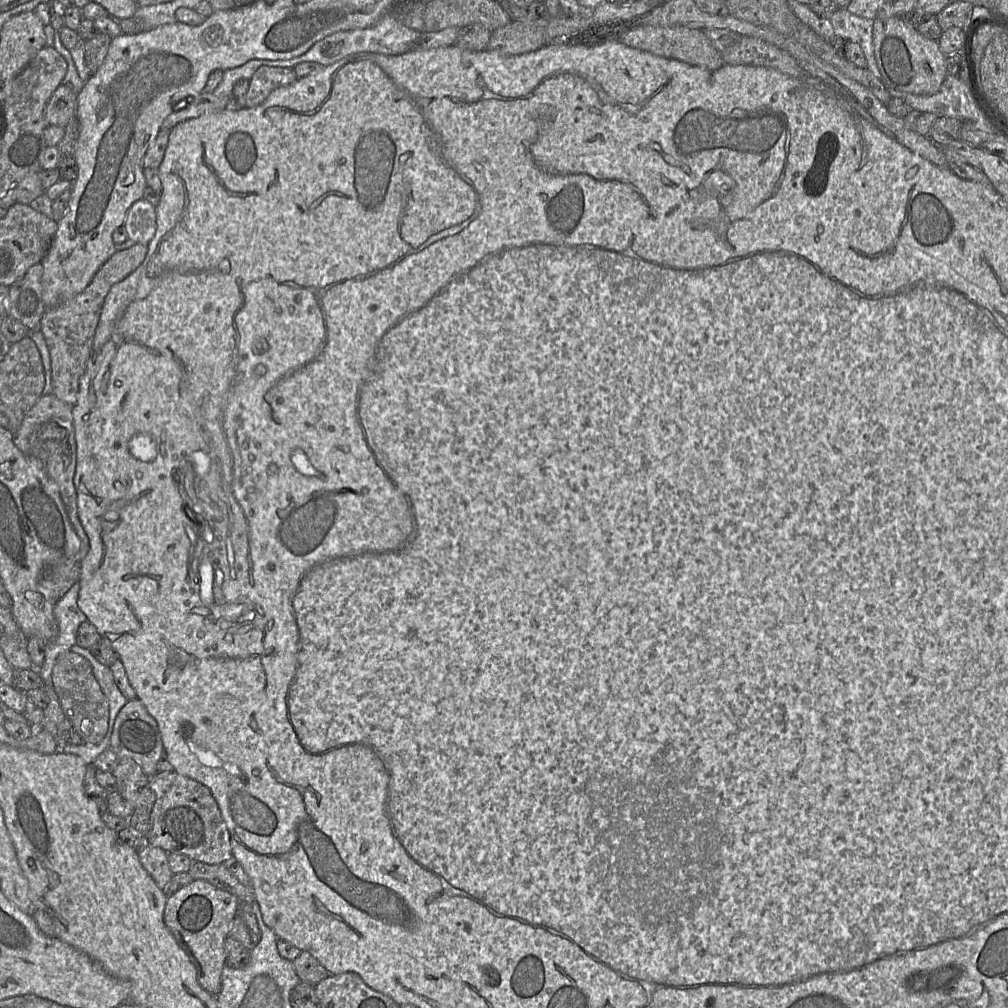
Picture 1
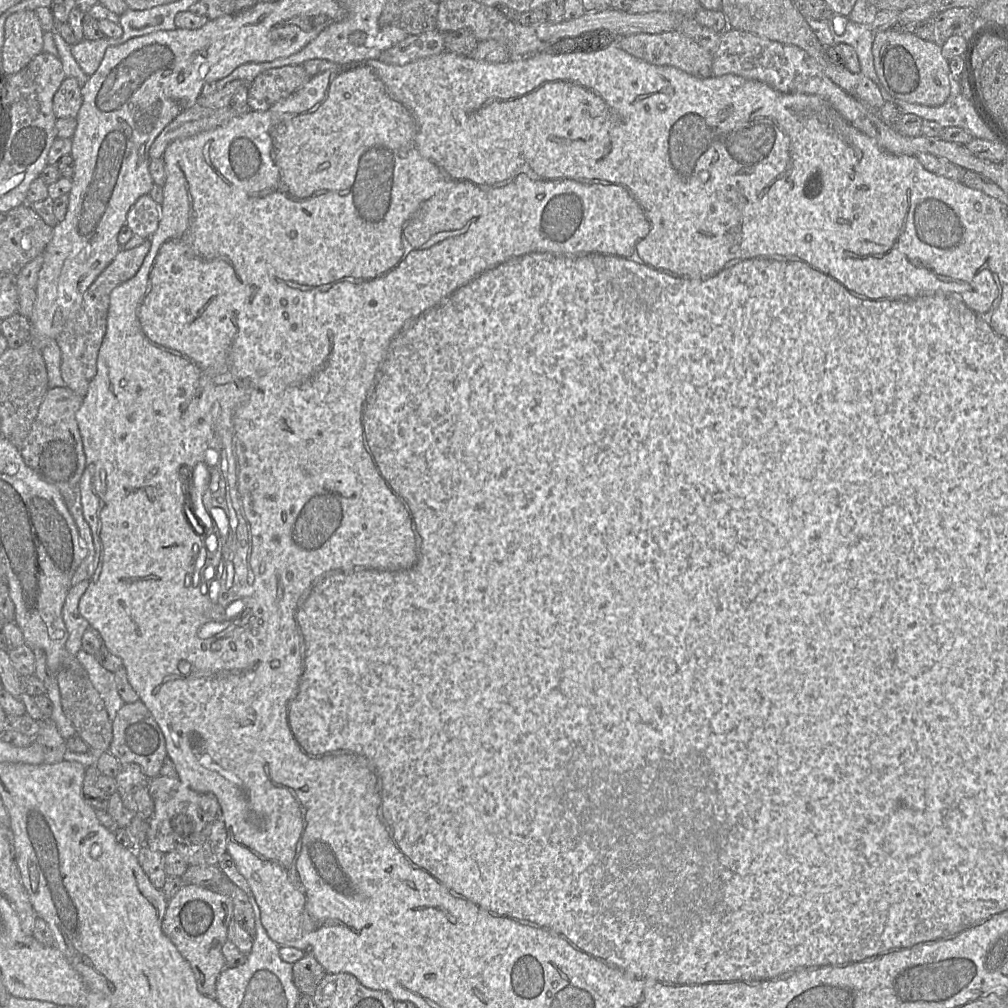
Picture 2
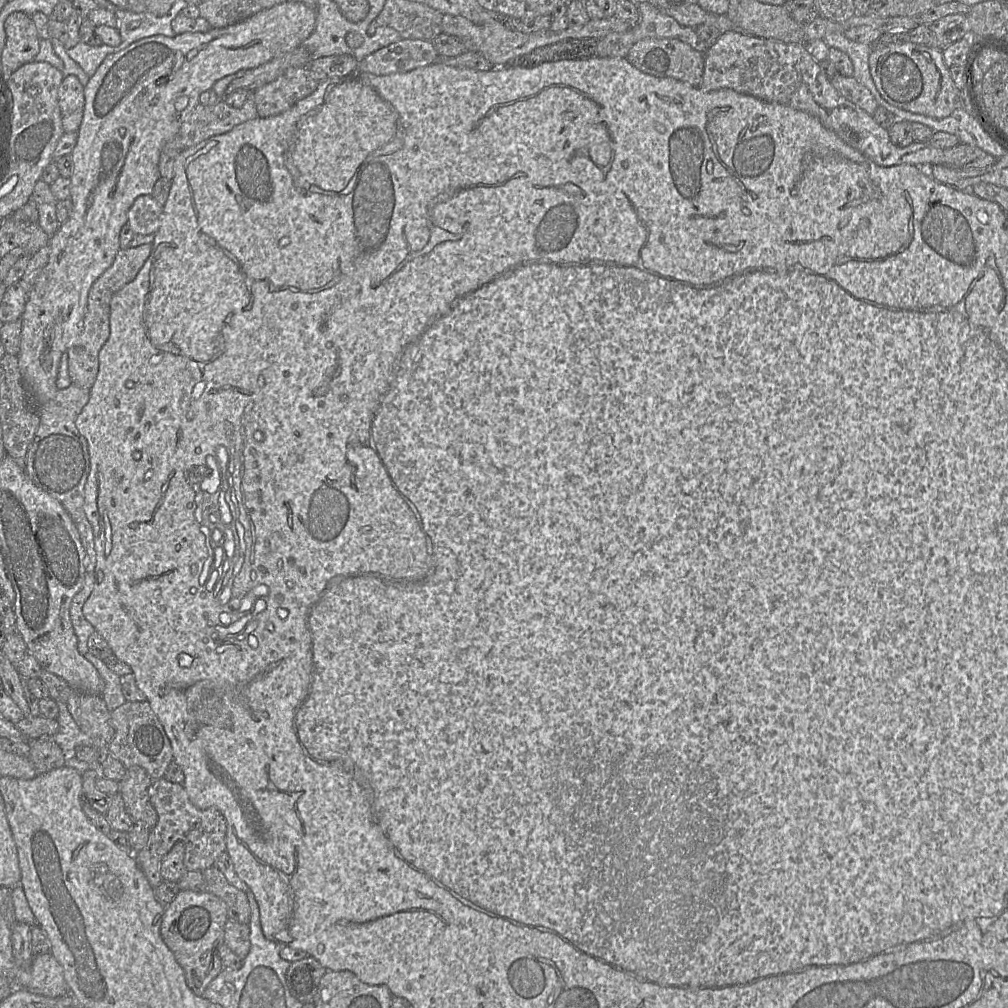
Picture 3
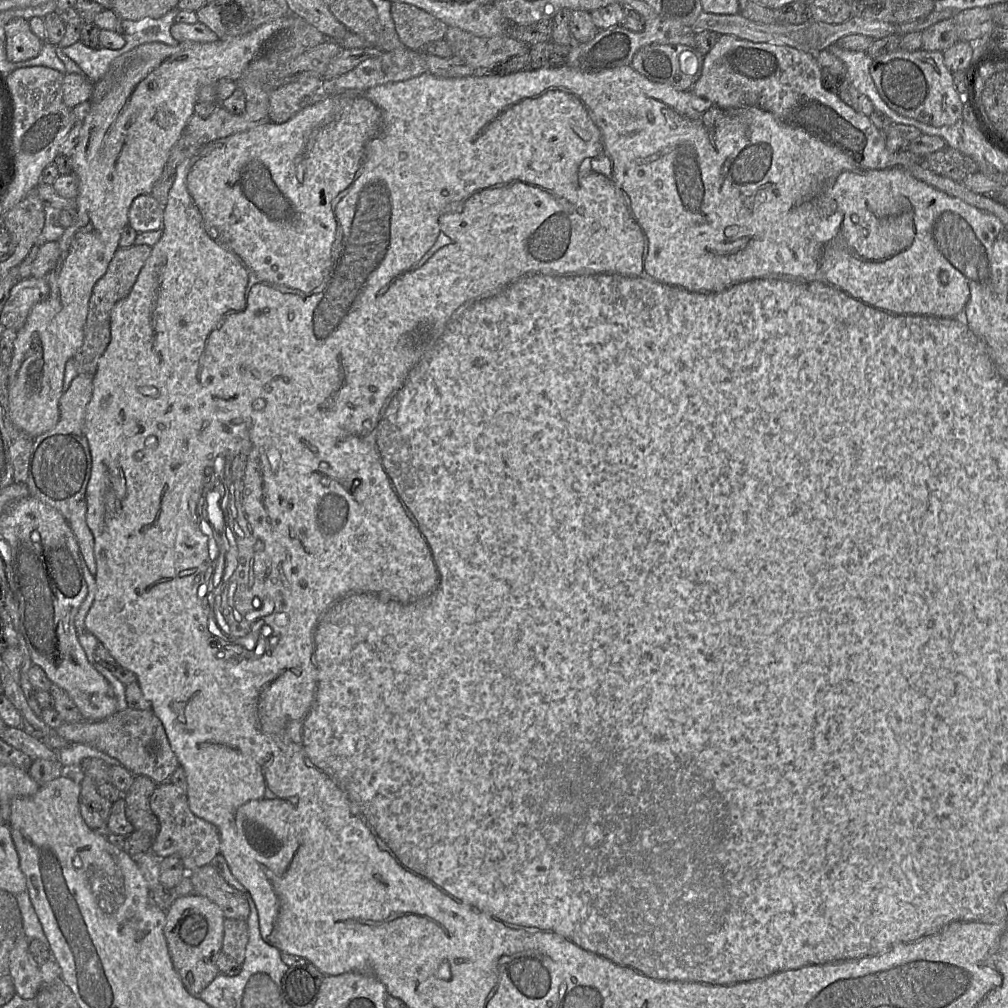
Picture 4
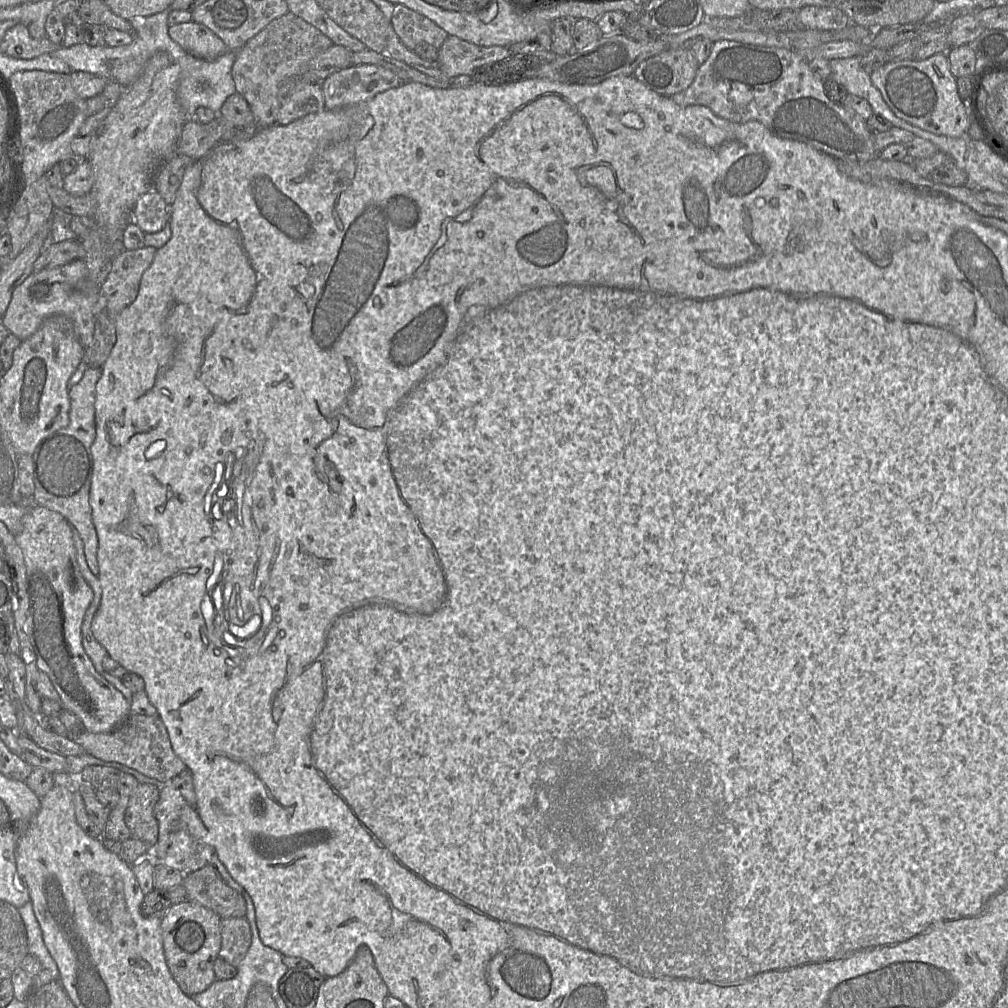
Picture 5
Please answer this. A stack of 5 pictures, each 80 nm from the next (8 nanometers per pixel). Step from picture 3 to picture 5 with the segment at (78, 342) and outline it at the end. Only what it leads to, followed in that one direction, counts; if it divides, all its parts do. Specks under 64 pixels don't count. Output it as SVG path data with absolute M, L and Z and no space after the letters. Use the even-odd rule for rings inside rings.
M145 246L136 250L125 250L112 259L109 272L99 287L99 297L94 307L95 327L93 341L90 346L84 349L81 361L88 367L102 368L108 359L116 341L116 318L137 297L141 277L151 265L156 250L152 246Z

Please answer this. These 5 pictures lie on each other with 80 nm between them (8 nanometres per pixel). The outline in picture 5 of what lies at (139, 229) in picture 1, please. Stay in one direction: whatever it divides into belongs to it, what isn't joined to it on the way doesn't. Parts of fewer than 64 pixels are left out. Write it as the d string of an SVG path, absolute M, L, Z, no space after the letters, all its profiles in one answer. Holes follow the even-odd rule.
M151 188L135 202L131 222L144 233L157 233L166 225L169 208L161 195Z

